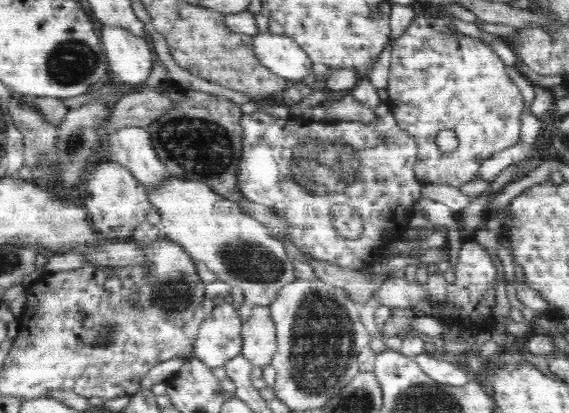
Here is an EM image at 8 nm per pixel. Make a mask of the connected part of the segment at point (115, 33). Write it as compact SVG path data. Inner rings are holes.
M106 25L100 31L100 39L113 81L131 88L147 87L145 81L152 66L150 40L120 27Z

